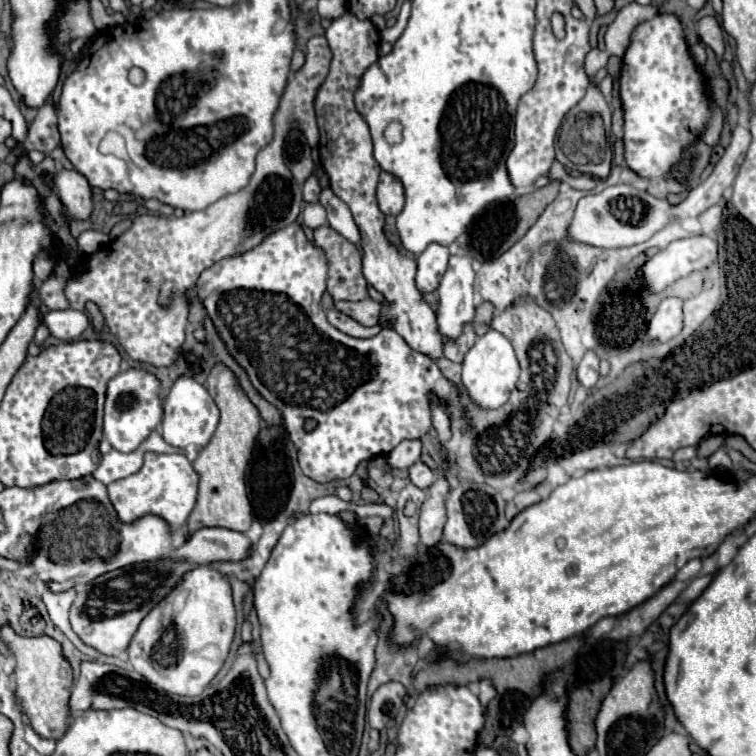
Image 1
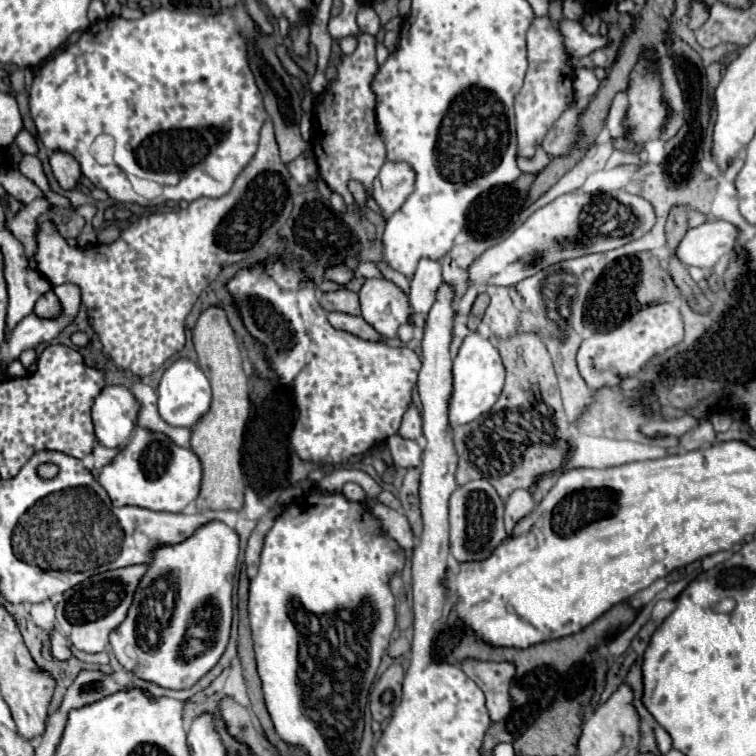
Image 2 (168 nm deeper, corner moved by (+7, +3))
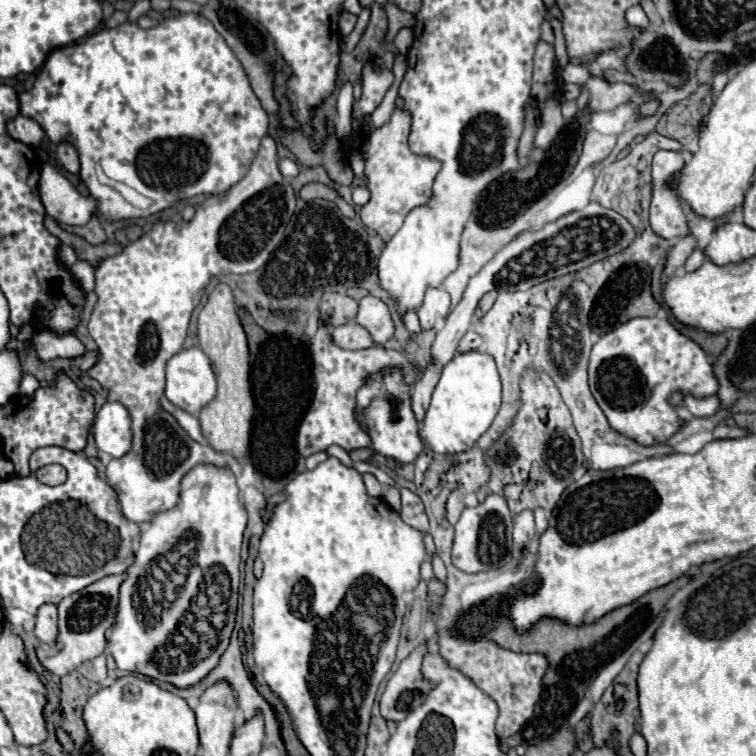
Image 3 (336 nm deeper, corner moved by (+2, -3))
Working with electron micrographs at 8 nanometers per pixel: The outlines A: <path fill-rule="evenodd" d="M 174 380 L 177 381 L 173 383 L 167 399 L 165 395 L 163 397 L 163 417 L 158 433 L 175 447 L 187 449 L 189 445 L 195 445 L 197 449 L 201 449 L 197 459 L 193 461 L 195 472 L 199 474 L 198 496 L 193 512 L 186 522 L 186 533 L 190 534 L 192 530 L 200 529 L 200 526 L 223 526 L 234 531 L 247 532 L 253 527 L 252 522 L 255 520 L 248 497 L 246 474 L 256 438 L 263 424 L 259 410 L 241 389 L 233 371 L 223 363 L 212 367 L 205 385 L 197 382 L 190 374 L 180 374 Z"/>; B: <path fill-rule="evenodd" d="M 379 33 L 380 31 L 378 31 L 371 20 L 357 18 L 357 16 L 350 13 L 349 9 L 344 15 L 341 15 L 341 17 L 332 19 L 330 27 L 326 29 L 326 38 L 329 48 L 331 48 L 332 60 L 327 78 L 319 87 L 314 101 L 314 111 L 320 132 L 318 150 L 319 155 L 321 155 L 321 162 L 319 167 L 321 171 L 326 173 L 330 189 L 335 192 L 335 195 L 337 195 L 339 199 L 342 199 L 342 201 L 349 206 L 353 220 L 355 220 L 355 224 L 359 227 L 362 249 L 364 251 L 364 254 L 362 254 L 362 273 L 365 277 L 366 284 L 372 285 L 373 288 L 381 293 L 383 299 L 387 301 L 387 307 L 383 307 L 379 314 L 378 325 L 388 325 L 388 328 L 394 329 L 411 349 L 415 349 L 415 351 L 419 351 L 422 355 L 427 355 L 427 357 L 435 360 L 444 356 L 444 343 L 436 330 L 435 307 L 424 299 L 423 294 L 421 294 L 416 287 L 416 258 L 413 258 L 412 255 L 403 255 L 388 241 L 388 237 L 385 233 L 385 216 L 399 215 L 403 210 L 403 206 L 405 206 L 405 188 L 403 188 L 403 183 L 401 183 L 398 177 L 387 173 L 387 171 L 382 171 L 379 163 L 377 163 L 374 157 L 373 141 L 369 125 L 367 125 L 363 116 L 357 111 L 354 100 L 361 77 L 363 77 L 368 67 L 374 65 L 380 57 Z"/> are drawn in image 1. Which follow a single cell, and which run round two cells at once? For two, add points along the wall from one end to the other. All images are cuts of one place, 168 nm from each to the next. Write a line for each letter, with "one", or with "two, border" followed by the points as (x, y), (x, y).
A: two, border (205, 385), (206, 390), (216, 404), (219, 417), (214, 433), (200, 448)
B: two, border (382, 171), (379, 174), (375, 195), (378, 208), (384, 216)

